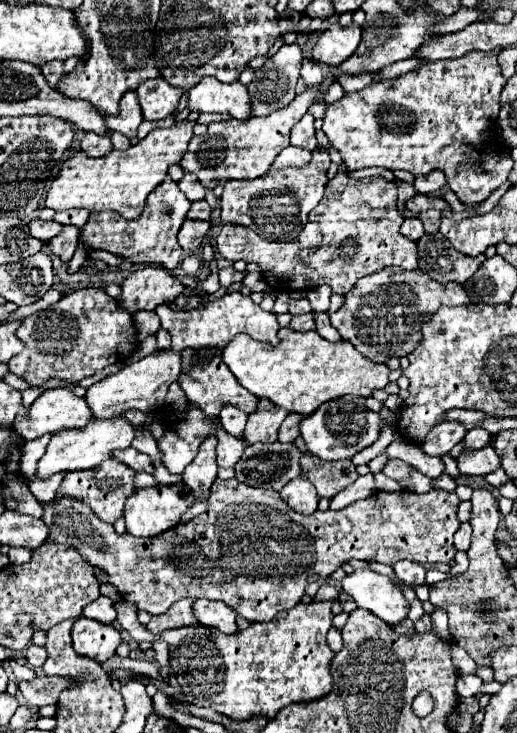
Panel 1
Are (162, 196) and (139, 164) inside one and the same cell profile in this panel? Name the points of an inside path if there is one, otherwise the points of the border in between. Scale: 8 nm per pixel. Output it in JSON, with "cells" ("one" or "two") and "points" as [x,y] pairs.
{"cells":"two","points":[[131,220],[135,220],[142,215],[142,210],[145,208],[150,192],[153,192],[154,188],[157,188],[158,184],[161,184],[167,175]]}

